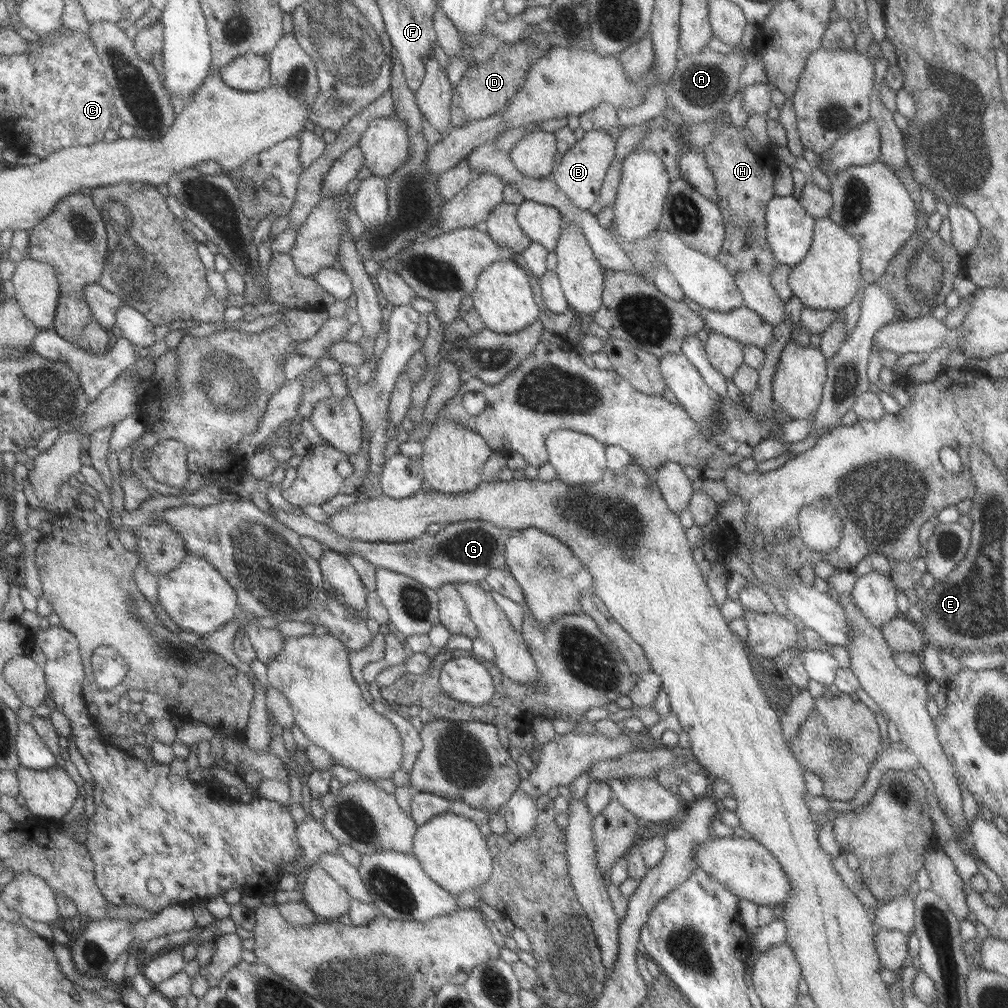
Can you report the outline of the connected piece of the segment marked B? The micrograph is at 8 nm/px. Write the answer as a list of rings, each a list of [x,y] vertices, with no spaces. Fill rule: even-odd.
[[[589,130],[583,134],[581,139],[573,143],[573,146],[563,154],[560,160],[555,162],[550,172],[551,178],[575,207],[587,211],[597,200],[607,167],[615,157],[615,144],[612,134],[604,130]]]

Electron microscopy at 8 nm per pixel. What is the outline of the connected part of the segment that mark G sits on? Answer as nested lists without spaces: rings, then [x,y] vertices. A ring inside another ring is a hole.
[[[273,508],[272,515],[283,524],[287,524],[289,528],[299,532],[301,536],[318,540],[326,546],[327,550],[337,551],[344,555],[359,553],[376,567],[393,570],[393,572],[414,578],[423,586],[428,586],[433,590],[441,588],[443,584],[461,584],[461,582],[476,584],[485,578],[489,569],[500,569],[505,566],[503,549],[505,549],[505,539],[511,533],[510,530],[497,528],[485,521],[468,520],[444,525],[435,535],[425,533],[403,542],[359,542],[359,540],[347,540],[345,536],[339,536],[326,522],[317,522],[307,514],[297,515],[294,511],[285,512],[285,510]]]

